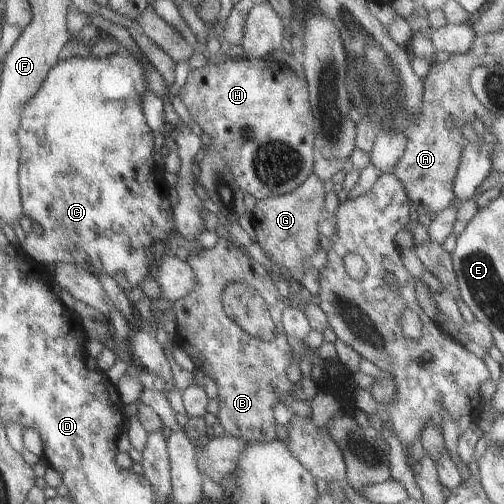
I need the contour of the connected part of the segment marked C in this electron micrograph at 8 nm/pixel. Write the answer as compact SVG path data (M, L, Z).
M120 48L115 53L103 58L72 56L58 60L47 71L35 94L28 98L27 102L24 102L20 110L19 126L16 132L16 141L19 147L17 174L22 213L31 222L41 226L41 234L45 240L43 244L37 244L37 250L33 246L23 246L18 249L39 264L71 263L91 274L106 274L125 293L136 286L141 288L145 277L151 274L148 268L152 259L149 256L151 255L155 259L157 251L168 246L167 236L177 234L172 227L172 208L165 194L167 187L162 175L163 168L152 158L153 133L145 122L140 105L140 97L142 92L146 90L143 74L145 74L145 69L139 63L139 59L133 53L126 51L125 48Z

